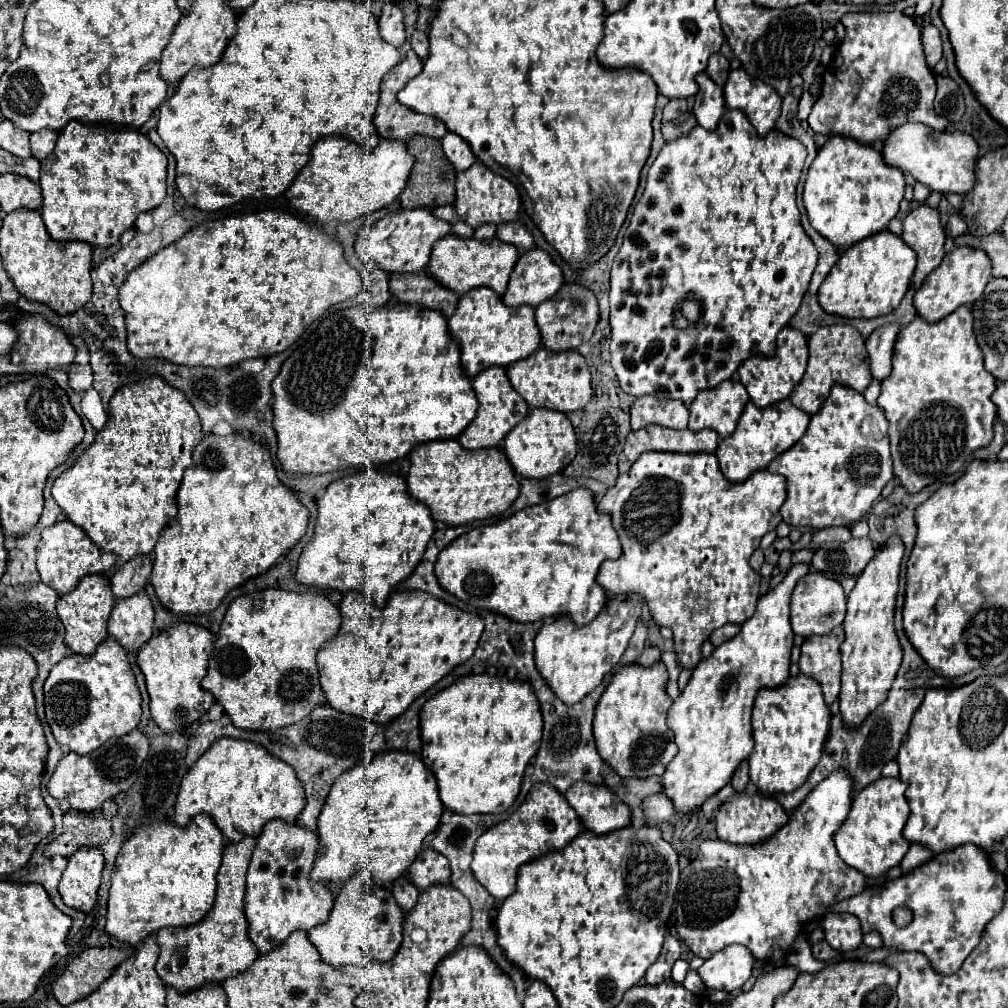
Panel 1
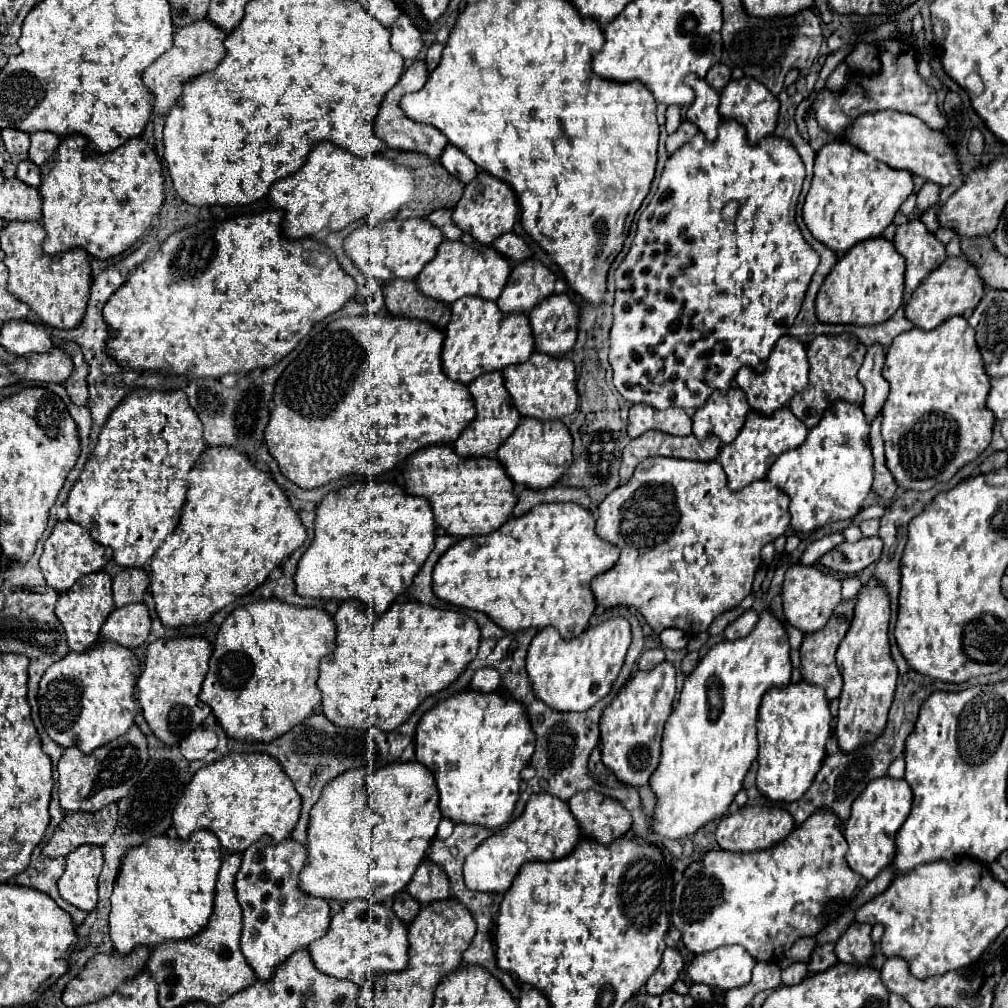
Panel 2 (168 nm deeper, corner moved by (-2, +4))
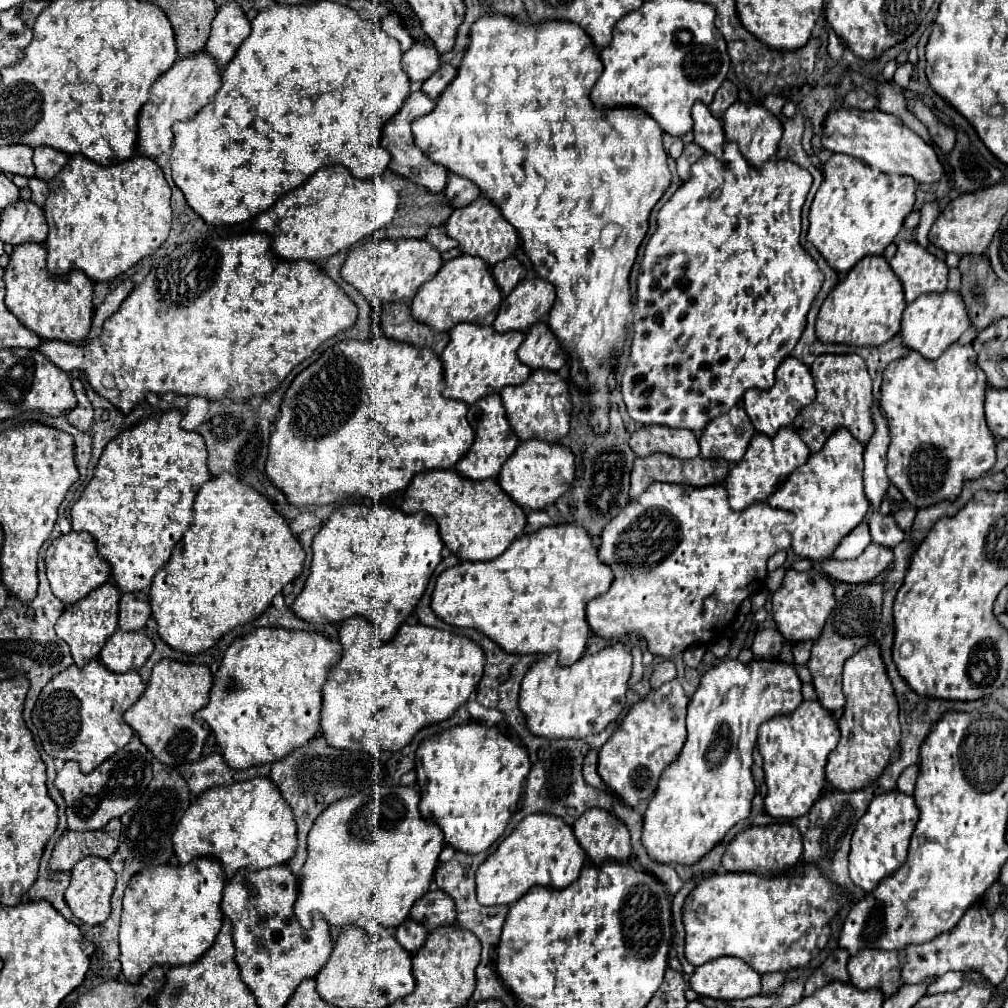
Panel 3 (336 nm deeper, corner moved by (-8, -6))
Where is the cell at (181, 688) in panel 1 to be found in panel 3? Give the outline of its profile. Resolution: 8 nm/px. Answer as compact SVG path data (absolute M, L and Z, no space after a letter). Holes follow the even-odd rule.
M161 659L153 667L145 693L125 711L123 717L157 761L175 767L181 763L193 763L201 757L203 743L209 735L209 725L199 719L199 711L209 701L211 683L213 677L205 665Z

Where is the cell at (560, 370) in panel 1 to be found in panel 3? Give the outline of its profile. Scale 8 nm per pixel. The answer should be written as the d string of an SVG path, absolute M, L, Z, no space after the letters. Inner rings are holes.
M531 371L529 379L517 387L505 387L501 393L507 421L517 435L519 441L541 439L549 443L557 443L569 431L569 411L571 411L571 395L567 383L553 371Z

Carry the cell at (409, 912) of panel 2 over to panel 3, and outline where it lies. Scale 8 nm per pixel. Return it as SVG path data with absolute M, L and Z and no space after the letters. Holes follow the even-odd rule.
M407 919L401 927L395 929L395 937L397 937L397 943L401 943L401 947L405 951L413 953L413 951L419 951L425 945L427 929L421 923Z

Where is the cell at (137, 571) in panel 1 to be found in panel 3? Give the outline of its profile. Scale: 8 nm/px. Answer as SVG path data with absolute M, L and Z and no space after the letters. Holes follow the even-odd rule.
M143 591L123 593L119 603L119 627L123 631L141 631L145 629L147 619L151 617L149 597Z

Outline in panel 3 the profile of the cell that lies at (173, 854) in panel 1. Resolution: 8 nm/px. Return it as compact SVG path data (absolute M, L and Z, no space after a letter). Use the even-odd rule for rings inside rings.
M199 857L187 863L185 867L171 867L171 865L157 865L149 867L131 877L129 889L123 897L123 915L121 915L121 929L119 929L119 945L121 945L121 965L123 975L129 983L137 983L141 975L145 975L153 965L189 965L201 959L201 955L213 945L221 925L221 895L225 887L225 873L219 861L209 857Z

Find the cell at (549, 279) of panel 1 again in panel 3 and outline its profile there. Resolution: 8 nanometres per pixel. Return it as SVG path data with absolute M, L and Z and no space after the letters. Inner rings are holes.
M545 279L521 281L499 307L499 315L493 323L495 331L527 331L533 323L539 323L553 307L555 287Z

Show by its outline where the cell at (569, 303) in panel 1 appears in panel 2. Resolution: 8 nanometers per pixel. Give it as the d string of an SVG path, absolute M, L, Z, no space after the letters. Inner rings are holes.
M567 293L551 295L529 313L529 321L535 335L535 349L551 357L561 357L575 345L579 307Z

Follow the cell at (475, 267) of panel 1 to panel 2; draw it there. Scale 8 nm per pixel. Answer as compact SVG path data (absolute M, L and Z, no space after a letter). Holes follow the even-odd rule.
M443 241L435 253L435 257L423 267L417 275L419 289L429 295L437 297L437 301L453 303L465 295L477 295L485 299L499 299L503 285L511 273L511 263L507 257L497 253L491 245L465 245L461 241Z

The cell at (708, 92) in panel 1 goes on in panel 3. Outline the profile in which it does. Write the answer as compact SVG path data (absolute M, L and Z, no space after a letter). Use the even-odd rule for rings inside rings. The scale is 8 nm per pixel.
M701 101L693 103L691 117L693 117L693 135L695 135L693 143L697 143L705 153L721 157L725 135L719 119L715 119L707 109L707 105L703 105Z

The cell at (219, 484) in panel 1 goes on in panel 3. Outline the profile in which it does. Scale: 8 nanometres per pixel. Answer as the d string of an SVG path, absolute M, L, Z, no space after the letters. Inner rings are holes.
M229 473L209 479L195 497L191 529L177 543L171 559L157 571L149 591L151 615L157 621L159 637L171 649L187 655L211 649L237 625L259 617L271 605L271 599L299 577L303 561L305 551L291 533L287 521L275 513L273 505L261 493Z

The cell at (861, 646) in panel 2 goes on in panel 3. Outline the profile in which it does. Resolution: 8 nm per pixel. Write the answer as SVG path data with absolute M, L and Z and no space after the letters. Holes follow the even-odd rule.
M869 643L865 649L861 649L845 661L843 695L847 703L843 707L843 717L839 719L841 741L827 759L825 777L833 789L841 793L851 793L865 789L869 787L869 783L879 779L881 771L889 765L891 757L895 755L901 739L899 705L891 681L885 673L879 647L875 643Z

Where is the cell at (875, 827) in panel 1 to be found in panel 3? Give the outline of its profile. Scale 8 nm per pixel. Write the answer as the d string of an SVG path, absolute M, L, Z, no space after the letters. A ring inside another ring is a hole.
M889 791L877 795L871 801L867 813L861 817L851 837L849 875L857 887L861 887L865 893L871 893L883 877L893 875L905 863L909 839L917 819L919 819L919 809L915 805L913 795L905 795L901 791Z

